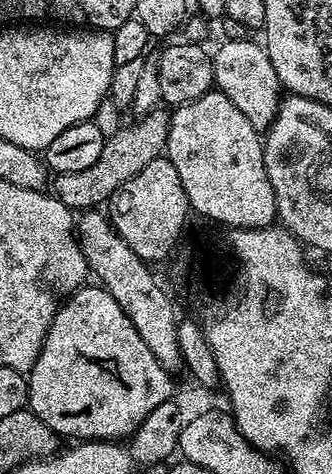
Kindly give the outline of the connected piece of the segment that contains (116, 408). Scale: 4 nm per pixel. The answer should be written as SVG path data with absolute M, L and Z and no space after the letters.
M84 285L80 287L74 295L70 296L60 306L58 313L53 317L41 353L29 373L29 382L27 384L29 410L41 421L45 421L45 425L49 425L49 429L53 429L56 435L60 437L68 435L71 438L68 440L71 441L123 441L134 435L136 429L141 425L141 421L145 421L145 417L149 417L149 413L153 413L153 409L157 409L157 405L168 402L172 398L171 379L173 379L173 375L172 372L163 368L161 361L157 361L157 357L153 357L149 345L145 345L145 341L141 341L137 329L133 329L133 321L129 321L129 317L125 317L121 305L117 305L117 301L113 301L111 294L102 285L91 286Z

